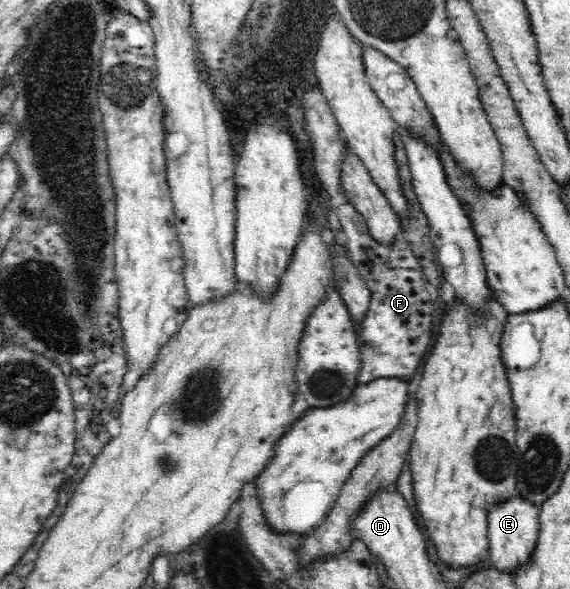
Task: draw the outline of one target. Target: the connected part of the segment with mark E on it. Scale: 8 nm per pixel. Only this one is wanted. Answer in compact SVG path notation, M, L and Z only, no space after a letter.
M519 493L489 508L487 521L490 558L497 569L512 572L528 563L538 540L539 512L540 506L526 500Z

